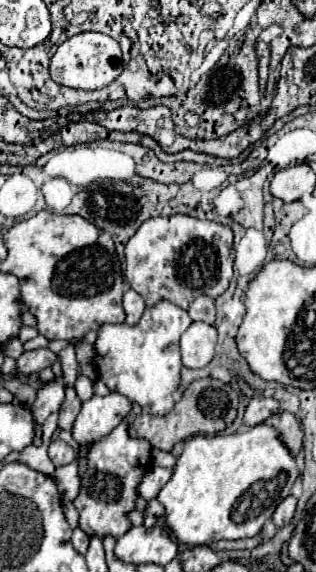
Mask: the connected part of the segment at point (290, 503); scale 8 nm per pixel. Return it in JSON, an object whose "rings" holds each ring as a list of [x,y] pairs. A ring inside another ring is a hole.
{"rings":[[[290,495],[276,507],[276,511],[274,511],[276,527],[284,527],[284,525],[290,523],[290,519],[294,517],[294,511],[296,511],[296,503],[298,503],[298,499]]]}

